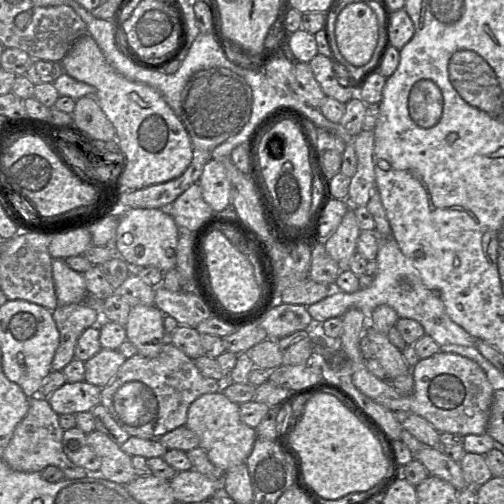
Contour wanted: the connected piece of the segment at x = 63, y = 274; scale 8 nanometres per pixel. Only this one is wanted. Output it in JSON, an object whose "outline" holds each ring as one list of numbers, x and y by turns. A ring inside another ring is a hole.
{"outline":[[65,259,52,260,52,276,59,306,84,300,87,288,83,274,70,268]]}

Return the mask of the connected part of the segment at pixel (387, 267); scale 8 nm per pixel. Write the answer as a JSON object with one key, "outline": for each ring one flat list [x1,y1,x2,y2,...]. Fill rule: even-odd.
{"outline":[[393,237,380,238,380,247,375,259,378,273,371,286,354,293,336,291,332,295,307,306,312,319,325,322,334,317,342,317,351,308,360,310,365,317,365,335,368,321,371,321,373,310,379,305,392,307,400,318,409,318,418,321,424,328,425,334,432,337,440,346,455,344,467,347,476,347,477,341,462,327,453,322,446,313,444,304,439,295,427,288,420,273,401,251]]}

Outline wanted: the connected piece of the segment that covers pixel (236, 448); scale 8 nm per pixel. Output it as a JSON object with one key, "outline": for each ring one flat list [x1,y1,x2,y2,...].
{"outline":[[221,390,203,394,193,401,185,426,199,437,199,446,206,451,209,460,225,472,246,462,258,438,256,428,242,421,239,404,229,400]]}

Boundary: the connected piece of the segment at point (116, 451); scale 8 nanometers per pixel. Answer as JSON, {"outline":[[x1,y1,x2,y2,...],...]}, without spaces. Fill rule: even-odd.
{"outline":[[94,430,87,434,87,443,101,460,99,474,107,480,126,485,135,479,132,456,106,434]]}

